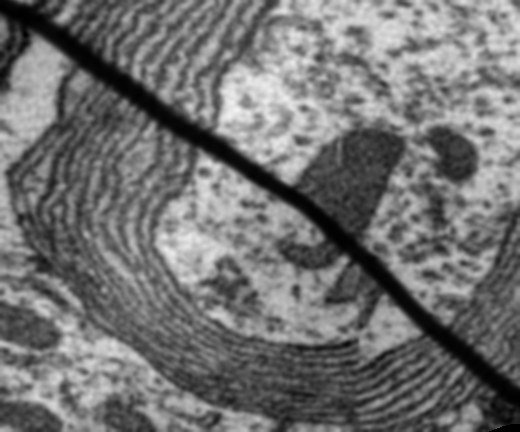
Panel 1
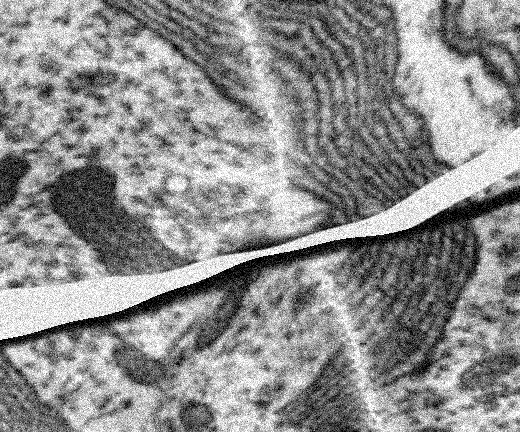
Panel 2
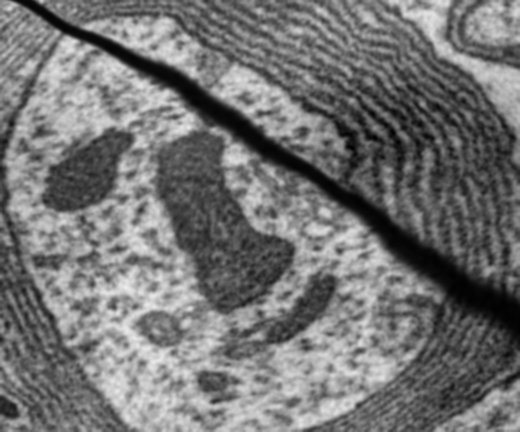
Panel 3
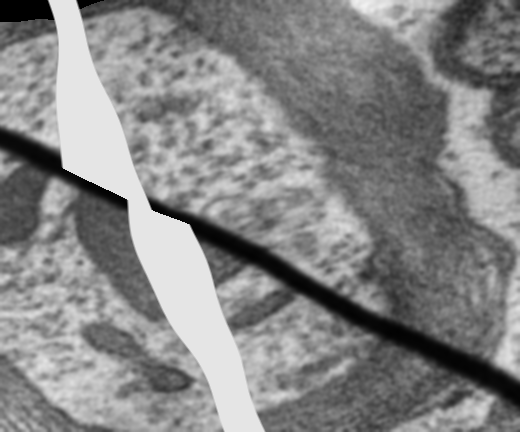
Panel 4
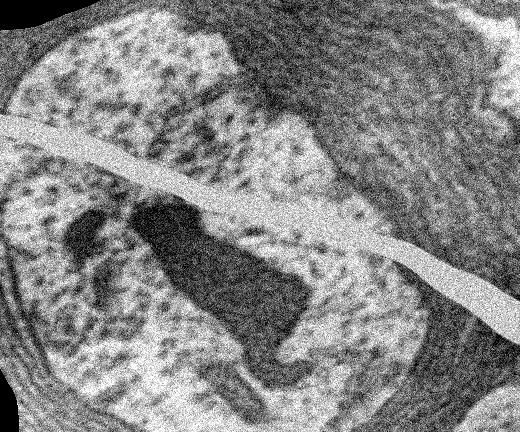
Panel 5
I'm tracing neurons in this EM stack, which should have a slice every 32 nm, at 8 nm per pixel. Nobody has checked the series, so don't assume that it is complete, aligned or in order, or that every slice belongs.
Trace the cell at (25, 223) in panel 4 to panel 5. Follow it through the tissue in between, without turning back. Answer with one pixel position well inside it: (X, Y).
(188, 275)

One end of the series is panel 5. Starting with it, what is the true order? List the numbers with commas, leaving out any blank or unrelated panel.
5, 1, 4, 2, 3

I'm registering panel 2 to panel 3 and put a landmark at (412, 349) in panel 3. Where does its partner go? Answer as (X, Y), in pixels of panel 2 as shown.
(328, 351)

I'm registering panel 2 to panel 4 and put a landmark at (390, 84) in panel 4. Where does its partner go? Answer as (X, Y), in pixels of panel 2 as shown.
(335, 23)

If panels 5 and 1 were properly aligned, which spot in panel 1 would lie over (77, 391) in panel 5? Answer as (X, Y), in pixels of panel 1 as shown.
(476, 287)

